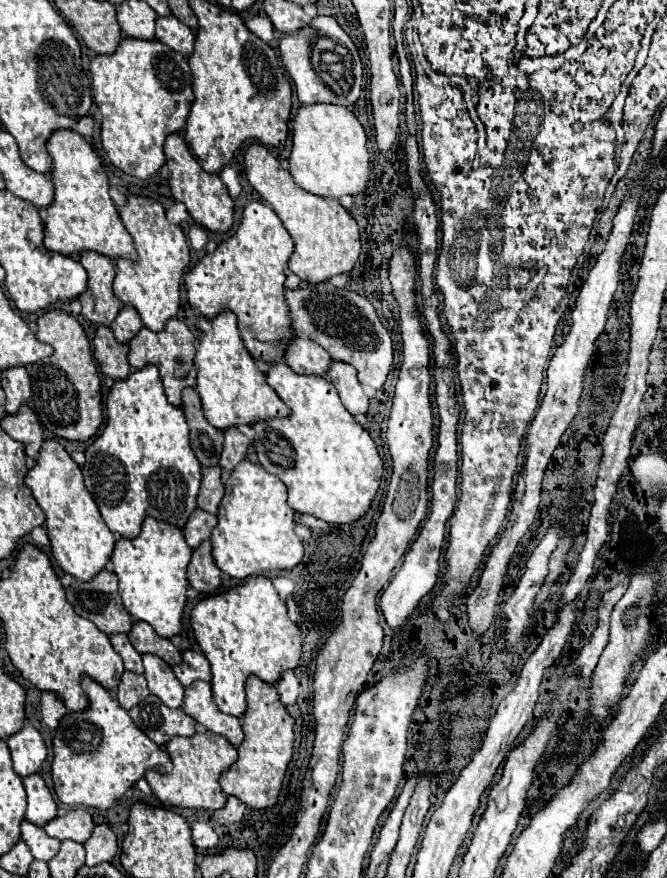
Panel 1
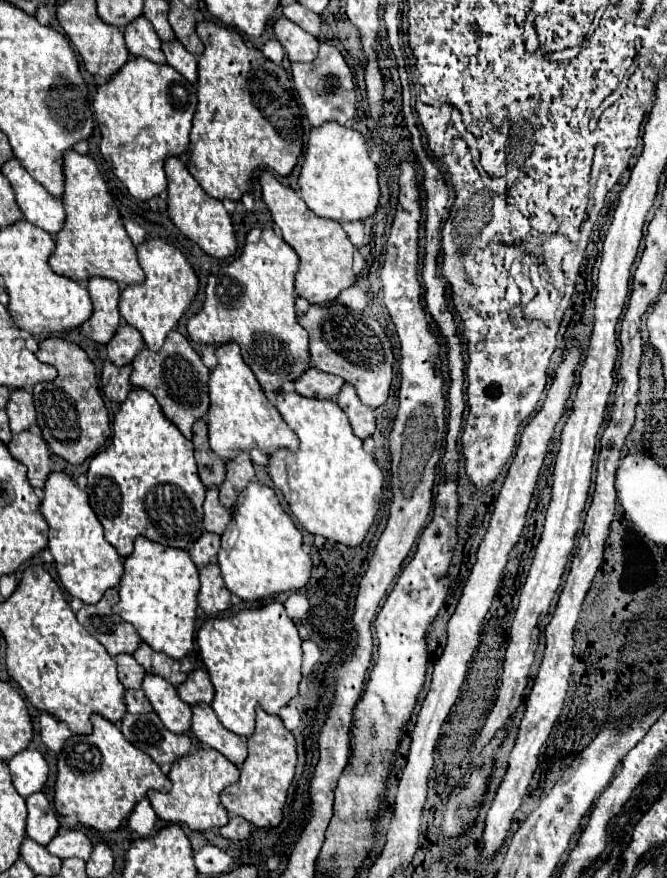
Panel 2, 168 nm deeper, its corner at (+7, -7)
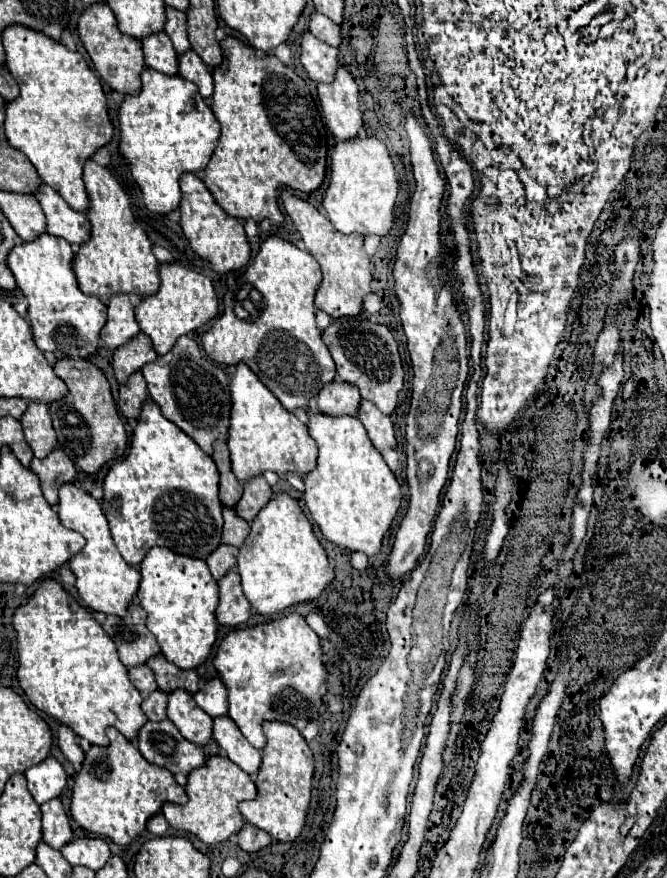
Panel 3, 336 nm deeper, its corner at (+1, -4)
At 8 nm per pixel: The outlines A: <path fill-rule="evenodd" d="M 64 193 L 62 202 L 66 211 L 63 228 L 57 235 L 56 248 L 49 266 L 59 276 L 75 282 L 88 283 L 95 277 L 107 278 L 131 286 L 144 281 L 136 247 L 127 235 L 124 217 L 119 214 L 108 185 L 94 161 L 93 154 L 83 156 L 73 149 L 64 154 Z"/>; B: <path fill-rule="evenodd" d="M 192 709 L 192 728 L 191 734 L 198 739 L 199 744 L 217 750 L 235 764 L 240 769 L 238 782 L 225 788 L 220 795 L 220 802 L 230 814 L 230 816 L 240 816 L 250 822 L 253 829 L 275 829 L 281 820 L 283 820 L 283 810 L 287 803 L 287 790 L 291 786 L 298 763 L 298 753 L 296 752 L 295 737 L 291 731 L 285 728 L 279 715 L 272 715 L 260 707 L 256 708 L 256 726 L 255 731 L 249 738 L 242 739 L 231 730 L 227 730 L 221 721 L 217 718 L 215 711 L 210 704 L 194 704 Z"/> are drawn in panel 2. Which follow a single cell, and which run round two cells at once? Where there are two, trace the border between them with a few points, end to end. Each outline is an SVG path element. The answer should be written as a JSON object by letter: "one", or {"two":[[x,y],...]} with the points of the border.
{"A":"one","B":{"two":[[245,740],[247,754],[244,762],[239,767]]}}

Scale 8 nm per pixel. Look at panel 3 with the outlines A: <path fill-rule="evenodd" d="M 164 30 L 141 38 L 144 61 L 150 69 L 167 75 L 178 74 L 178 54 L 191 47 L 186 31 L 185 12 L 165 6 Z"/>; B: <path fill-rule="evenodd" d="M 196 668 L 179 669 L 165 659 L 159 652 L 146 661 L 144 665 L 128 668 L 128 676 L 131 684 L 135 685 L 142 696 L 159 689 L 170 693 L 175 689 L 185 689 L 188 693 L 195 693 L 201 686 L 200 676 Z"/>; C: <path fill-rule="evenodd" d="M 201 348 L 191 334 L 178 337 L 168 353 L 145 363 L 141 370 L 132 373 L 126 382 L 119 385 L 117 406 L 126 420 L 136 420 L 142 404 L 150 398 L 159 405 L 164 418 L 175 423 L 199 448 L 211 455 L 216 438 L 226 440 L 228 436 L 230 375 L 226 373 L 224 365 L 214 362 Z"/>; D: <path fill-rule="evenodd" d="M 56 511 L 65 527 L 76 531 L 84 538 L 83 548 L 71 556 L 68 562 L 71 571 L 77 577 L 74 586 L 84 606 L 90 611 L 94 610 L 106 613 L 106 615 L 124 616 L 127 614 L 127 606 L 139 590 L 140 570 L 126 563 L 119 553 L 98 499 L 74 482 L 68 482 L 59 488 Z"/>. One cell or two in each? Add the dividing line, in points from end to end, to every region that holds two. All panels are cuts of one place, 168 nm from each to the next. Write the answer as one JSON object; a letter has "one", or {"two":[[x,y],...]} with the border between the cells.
{"A":{"two":[[164,30],[171,42],[178,53]]},"B":{"two":[[146,663],[152,671],[158,688]]},"C":{"two":[[140,370],[146,383],[147,394],[150,397]]},"D":"one"}

